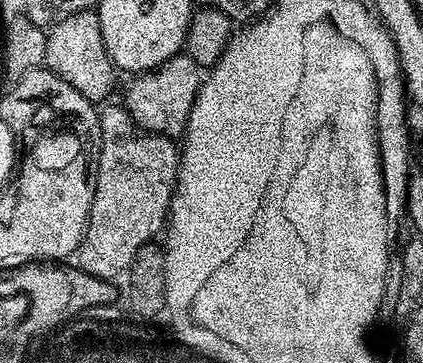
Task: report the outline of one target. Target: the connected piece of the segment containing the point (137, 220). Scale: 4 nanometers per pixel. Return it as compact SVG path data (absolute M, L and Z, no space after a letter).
M112 104L105 106L110 108L102 107L99 112L101 135L99 151L96 153L97 181L93 183L93 201L85 237L81 239L81 247L75 253L76 263L82 270L107 281L117 278L121 271L129 270L140 248L150 243L160 228L162 231L166 227L169 204L177 189L177 171L181 168L181 153L170 137L145 131L134 124L133 116L124 106Z

